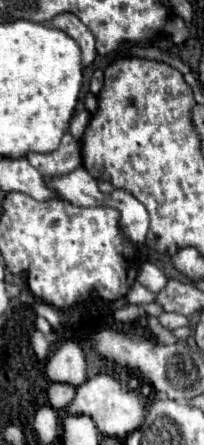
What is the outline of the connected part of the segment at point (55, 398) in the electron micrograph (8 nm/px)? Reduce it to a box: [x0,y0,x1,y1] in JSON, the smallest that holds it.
[48,384,76,410]

